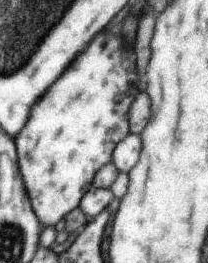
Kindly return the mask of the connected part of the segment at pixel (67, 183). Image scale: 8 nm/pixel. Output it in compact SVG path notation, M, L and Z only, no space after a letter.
M103 32L103 36L99 36L99 40L95 40L95 44L91 44L91 48L87 48L75 64L71 64L71 72L67 72L67 76L51 88L51 96L35 108L35 118L31 112L31 121L17 137L25 186L31 194L33 208L45 227L55 226L61 218L80 206L83 195L93 187L94 176L112 162L115 147L131 133L127 112L137 96L139 76L135 68L135 54L125 52L121 46L123 42L119 36L113 38L113 34Z

